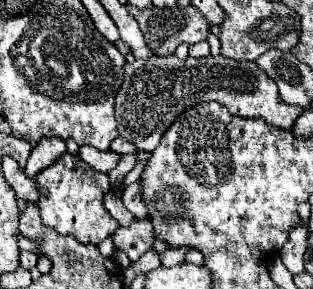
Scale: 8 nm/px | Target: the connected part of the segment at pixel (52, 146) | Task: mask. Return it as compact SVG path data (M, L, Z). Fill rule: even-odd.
M44 138L40 140L30 156L28 156L28 162L26 162L26 168L24 168L24 174L28 178L34 178L38 172L42 172L44 168L52 166L60 154L66 152L66 144L64 140L56 140L56 138Z

